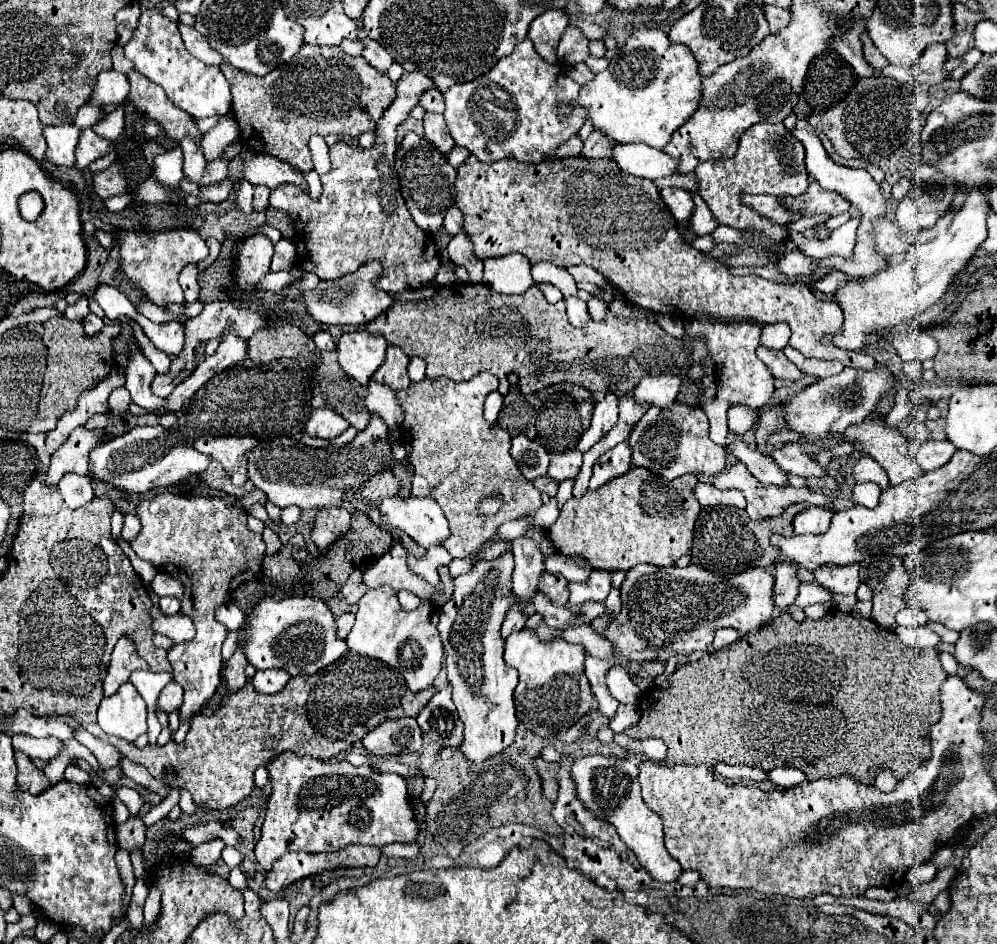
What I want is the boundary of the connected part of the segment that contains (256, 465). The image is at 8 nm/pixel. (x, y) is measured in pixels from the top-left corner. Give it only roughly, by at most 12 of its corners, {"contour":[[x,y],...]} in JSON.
{"contour":[[386,423],[342,447],[260,441],[248,479],[278,507],[344,505],[392,471]]}

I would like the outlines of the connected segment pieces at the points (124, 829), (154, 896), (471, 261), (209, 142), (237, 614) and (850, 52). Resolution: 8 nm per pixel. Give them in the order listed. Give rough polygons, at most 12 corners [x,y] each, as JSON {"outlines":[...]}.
{"outlines":[[[140,817],[116,825],[116,841],[128,851],[140,849],[146,825]],[[152,889],[144,905],[144,927],[160,911],[160,891]],[[464,231],[452,237],[448,255],[468,269],[472,283],[482,281],[482,261]],[[224,117],[202,139],[206,161],[220,159],[238,137],[238,123]],[[234,603],[218,609],[218,621],[230,631],[246,623],[246,613]],[[864,23],[850,25],[832,41],[860,77],[876,77],[860,41]]]}

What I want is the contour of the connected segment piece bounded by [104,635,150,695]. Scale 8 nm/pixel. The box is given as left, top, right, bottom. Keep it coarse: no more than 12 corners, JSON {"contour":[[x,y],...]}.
{"contour":[[126,635],[118,639],[104,695],[128,681],[130,673],[148,671],[136,645]]}

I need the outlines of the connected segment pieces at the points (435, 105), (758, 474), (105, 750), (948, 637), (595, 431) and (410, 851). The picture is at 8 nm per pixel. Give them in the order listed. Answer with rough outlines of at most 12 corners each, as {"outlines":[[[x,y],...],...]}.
{"outlines":[[[436,87],[420,95],[420,107],[444,111],[442,93]],[[742,437],[726,447],[760,483],[788,485],[772,457],[748,447]],[[86,729],[74,737],[94,753],[104,775],[124,759],[114,745],[96,739]],[[929,621],[927,626],[939,635],[942,642],[954,644],[958,632],[941,623]],[[606,393],[592,413],[578,449],[586,453],[618,419],[620,393]],[[418,841],[384,845],[388,857],[414,859],[418,855]]]}

